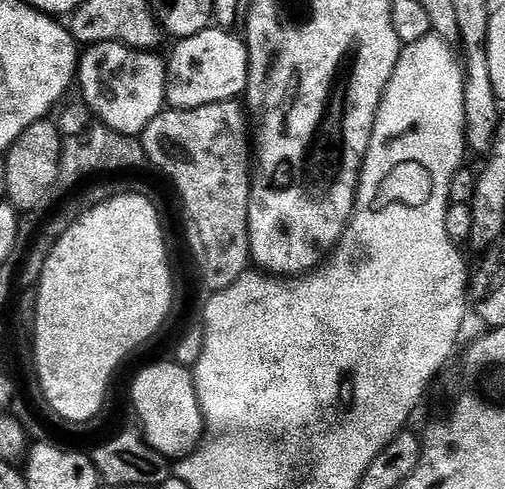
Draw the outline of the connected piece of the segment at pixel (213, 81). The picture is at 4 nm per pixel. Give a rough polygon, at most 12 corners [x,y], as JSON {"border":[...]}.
{"border":[[208,28],[178,39],[167,106],[247,93],[247,43]]}

